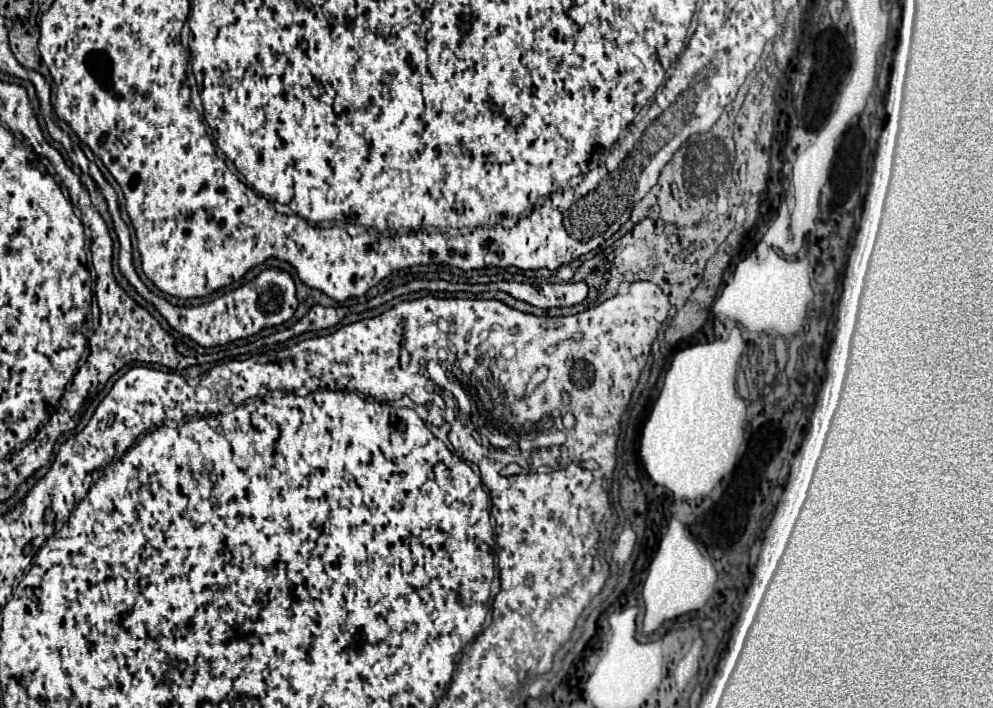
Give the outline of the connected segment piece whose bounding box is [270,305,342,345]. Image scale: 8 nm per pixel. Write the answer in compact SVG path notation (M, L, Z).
M314 305L294 327L278 331L270 337L270 345L276 343L284 343L296 335L302 335L306 331L320 331L320 329L328 329L332 325L336 325L342 319L342 309L340 307L322 307L322 305Z

